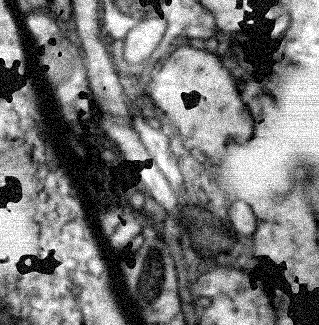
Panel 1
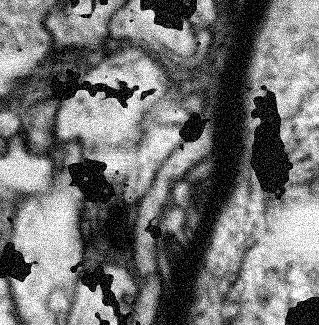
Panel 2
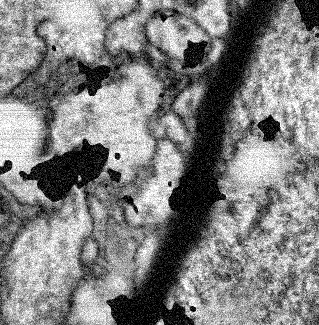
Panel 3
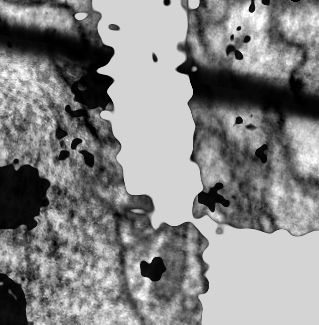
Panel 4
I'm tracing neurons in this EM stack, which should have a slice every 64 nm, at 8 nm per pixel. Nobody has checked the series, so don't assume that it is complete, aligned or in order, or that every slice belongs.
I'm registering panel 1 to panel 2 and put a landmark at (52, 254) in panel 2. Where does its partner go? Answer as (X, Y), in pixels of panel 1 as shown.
(282, 256)

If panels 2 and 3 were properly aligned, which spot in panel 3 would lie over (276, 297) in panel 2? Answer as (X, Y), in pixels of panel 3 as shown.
(281, 291)

